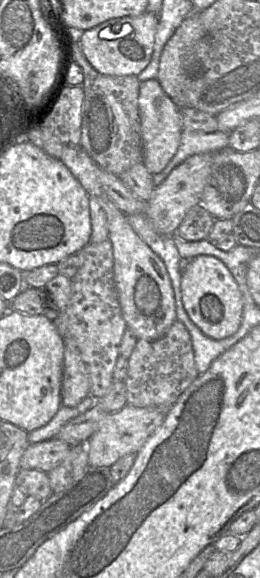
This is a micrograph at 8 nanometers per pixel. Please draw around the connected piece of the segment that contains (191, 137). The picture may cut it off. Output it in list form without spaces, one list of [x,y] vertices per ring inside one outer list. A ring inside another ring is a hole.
[[[183,129],[179,147],[167,166],[153,175],[154,186],[160,185],[169,173],[190,156],[200,153],[215,153],[228,147],[229,133],[217,131],[204,133]]]

